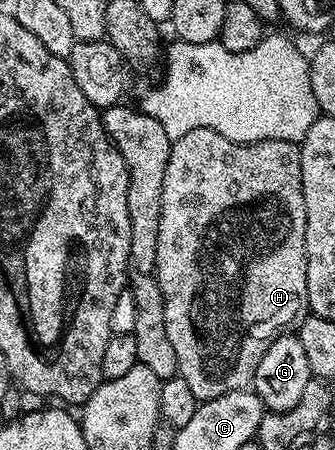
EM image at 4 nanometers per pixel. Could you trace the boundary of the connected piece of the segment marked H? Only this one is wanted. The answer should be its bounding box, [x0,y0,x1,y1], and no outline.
[155,126,309,400]

